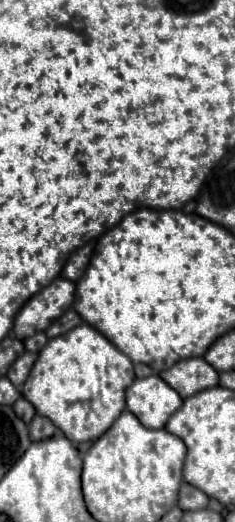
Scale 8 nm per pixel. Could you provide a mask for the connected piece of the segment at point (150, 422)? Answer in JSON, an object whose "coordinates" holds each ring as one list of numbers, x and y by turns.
{"coordinates":[[157,374,137,378,125,392,127,410,145,428,163,428,169,416,183,404,183,398]]}

